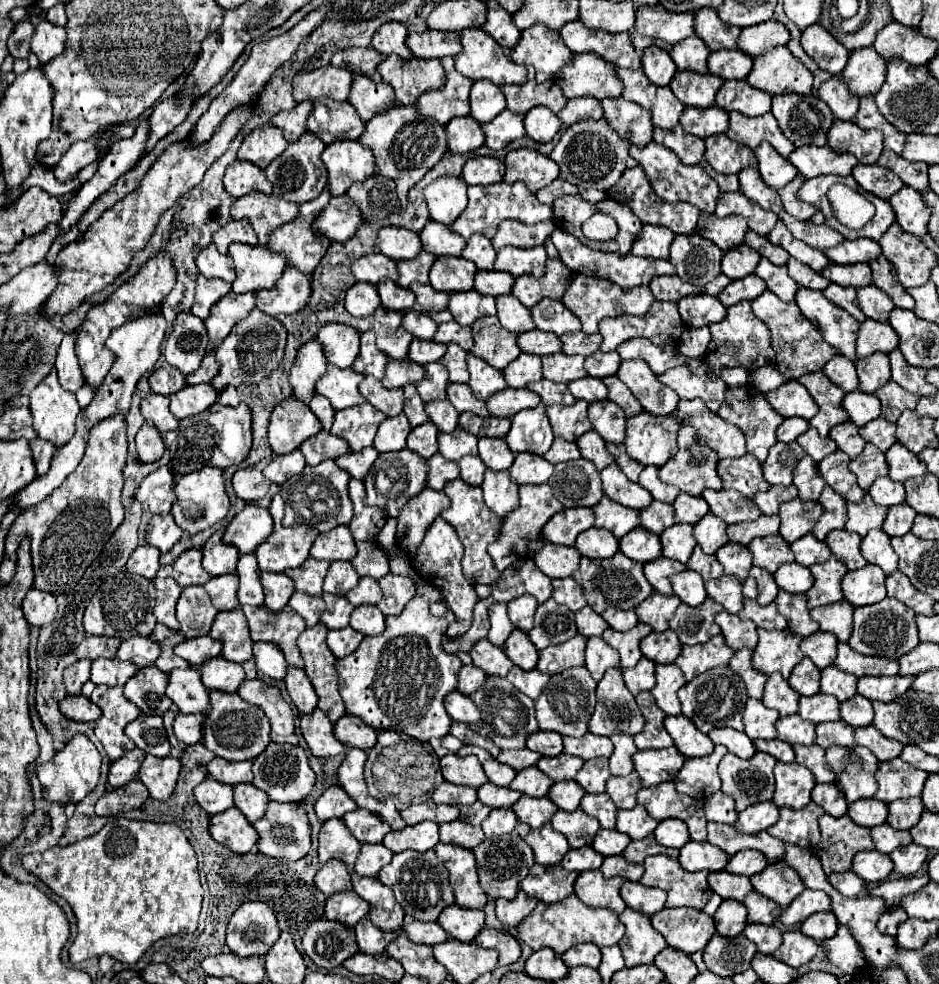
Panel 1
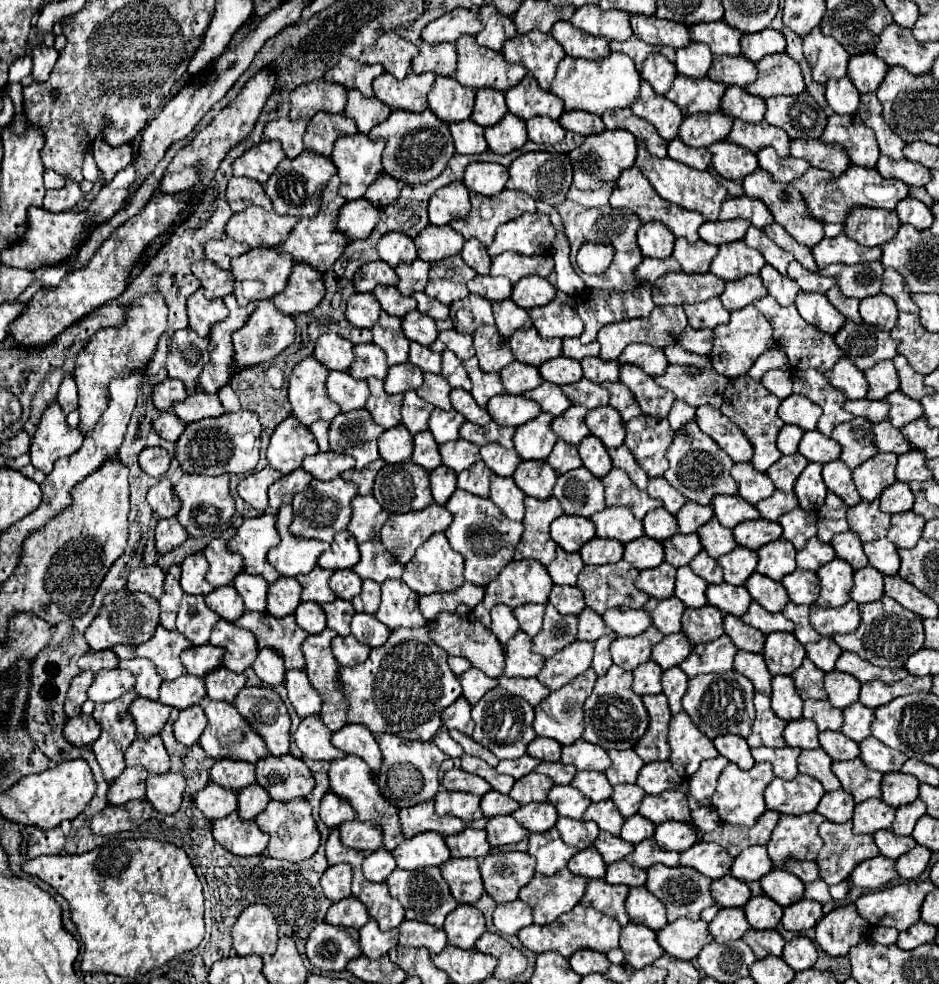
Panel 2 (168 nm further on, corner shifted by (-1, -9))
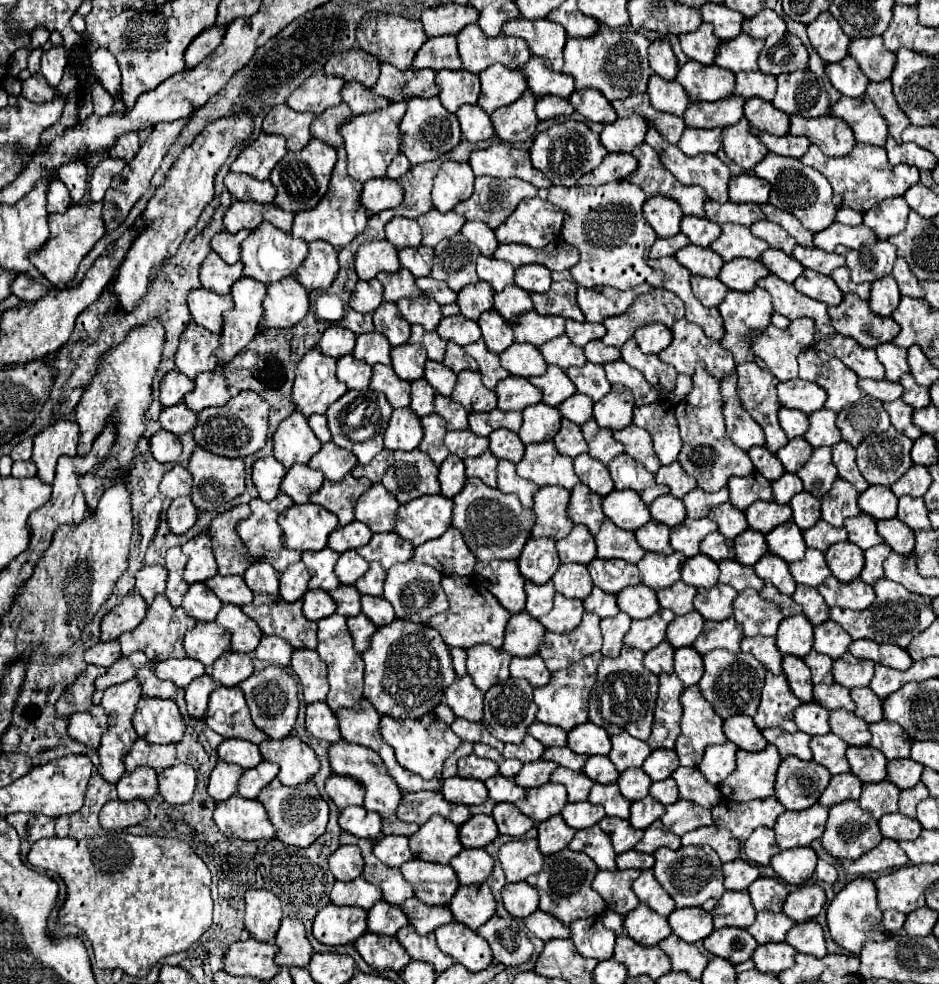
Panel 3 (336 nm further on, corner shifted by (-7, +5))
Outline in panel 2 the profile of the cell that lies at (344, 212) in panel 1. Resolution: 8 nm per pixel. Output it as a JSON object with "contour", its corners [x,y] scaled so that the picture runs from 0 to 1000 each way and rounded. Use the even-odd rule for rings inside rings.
{"contour":[[[392,203],[368,205],[358,222],[360,236],[366,236],[368,244],[390,244],[403,226],[403,211]]]}

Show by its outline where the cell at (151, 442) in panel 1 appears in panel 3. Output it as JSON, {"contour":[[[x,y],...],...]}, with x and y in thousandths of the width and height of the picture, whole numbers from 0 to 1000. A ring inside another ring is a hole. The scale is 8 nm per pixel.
{"contour":[[[168,437],[160,445],[160,457],[168,470],[187,470],[194,459],[194,451],[192,451],[190,443],[185,443],[183,439]]]}

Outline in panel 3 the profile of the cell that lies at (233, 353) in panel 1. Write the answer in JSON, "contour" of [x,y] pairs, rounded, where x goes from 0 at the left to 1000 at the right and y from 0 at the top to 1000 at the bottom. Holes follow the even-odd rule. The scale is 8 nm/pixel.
{"contour":[[[315,280],[300,283],[285,291],[281,303],[279,333],[307,333],[315,331],[330,313],[330,297],[317,287]]]}

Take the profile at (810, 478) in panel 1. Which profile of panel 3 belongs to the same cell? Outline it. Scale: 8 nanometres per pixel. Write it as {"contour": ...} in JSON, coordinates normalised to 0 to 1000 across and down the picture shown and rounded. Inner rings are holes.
{"contour":[[[869,455],[858,474],[852,476],[850,484],[856,490],[858,500],[869,506],[875,506],[884,498],[886,490],[892,486],[890,474],[886,472],[884,455]]]}

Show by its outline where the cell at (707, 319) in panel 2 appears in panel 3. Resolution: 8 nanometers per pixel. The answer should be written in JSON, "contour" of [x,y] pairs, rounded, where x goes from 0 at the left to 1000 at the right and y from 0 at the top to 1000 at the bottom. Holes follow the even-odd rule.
{"contour":[[[739,278],[737,280],[737,297],[752,313],[758,313],[771,305],[775,293],[765,283],[745,283]]]}

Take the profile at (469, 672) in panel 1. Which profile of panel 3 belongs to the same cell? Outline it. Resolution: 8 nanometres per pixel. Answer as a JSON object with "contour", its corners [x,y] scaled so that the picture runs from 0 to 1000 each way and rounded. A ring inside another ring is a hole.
{"contour":[[[511,654],[511,657],[498,659],[496,665],[498,665],[498,685],[505,689],[507,697],[513,703],[543,689],[541,677],[543,677],[545,665],[541,665],[537,659]]]}

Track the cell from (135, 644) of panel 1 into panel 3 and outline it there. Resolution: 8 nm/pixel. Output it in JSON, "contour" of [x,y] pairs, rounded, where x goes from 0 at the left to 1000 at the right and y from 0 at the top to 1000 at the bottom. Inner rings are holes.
{"contour":[[[153,677],[145,683],[145,691],[151,699],[151,707],[155,707],[155,709],[185,709],[187,701],[190,701],[185,693],[166,689],[158,677]]]}

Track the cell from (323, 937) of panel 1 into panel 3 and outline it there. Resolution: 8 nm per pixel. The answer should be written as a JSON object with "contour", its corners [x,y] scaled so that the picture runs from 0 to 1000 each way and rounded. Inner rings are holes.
{"contour":[[[345,921],[334,933],[334,951],[343,959],[373,959],[390,947],[390,925],[377,921]]]}

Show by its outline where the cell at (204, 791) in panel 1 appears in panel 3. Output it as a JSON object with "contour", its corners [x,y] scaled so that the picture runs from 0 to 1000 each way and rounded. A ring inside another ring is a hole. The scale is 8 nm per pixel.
{"contour":[[[232,774],[230,780],[224,787],[224,797],[222,797],[222,807],[230,813],[230,815],[239,815],[245,809],[249,809],[253,805],[253,793],[258,789],[260,783],[256,783],[256,778],[247,778],[241,774]]]}

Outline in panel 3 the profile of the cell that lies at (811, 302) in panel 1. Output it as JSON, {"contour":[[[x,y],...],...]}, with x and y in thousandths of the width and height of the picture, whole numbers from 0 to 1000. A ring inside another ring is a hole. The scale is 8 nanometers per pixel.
{"contour":[[[858,272],[854,276],[854,280],[846,287],[846,293],[850,297],[854,297],[856,301],[860,301],[865,305],[873,305],[882,311],[892,311],[897,307],[897,297],[890,291],[890,287],[884,280],[873,278],[869,274]]]}

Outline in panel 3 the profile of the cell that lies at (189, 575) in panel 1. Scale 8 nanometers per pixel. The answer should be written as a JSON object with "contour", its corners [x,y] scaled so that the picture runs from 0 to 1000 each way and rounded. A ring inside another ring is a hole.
{"contour":[[[211,543],[207,547],[202,547],[196,555],[194,555],[196,563],[202,567],[196,579],[196,589],[200,593],[207,591],[217,591],[222,587],[228,587],[232,583],[230,579],[230,569],[226,563],[226,553],[224,553],[224,545],[222,543]]]}

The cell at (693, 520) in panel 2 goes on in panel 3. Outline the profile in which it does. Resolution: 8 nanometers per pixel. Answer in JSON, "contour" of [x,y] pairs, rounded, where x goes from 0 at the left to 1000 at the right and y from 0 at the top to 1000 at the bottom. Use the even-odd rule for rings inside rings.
{"contour":[[[745,494],[737,500],[733,500],[728,506],[726,506],[728,514],[731,514],[731,520],[733,520],[733,526],[750,526],[754,524],[754,520],[765,514],[765,512],[771,512],[775,510],[775,498],[769,496],[767,500],[750,500]]]}

